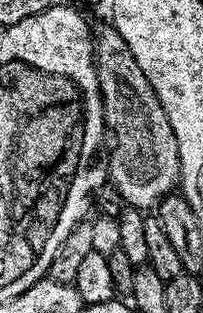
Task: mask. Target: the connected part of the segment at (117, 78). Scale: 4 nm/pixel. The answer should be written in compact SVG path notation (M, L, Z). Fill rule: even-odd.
M111 26L94 36L96 77L100 87L100 101L104 107L103 127L112 135L112 149L108 152L106 176L118 190L121 201L129 208L155 209L163 196L177 187L180 178L180 155L170 118L162 110L162 102L150 86L142 66L134 62L130 46Z

